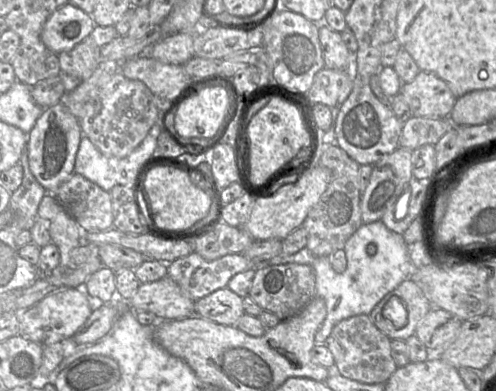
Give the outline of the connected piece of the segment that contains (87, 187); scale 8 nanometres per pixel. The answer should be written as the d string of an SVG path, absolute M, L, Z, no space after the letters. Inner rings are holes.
M73 173L51 192L84 233L106 231L113 227L109 192L80 174Z

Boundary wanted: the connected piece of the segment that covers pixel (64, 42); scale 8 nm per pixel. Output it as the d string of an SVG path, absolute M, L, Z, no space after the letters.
M68 2L49 16L43 26L41 40L58 55L82 42L95 26L90 14Z

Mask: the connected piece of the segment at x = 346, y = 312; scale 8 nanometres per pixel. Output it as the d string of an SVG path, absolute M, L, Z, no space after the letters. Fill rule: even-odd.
M381 220L363 223L346 241L343 249L347 258L347 268L343 273L334 271L329 257L317 257L307 247L295 254L279 254L263 262L278 265L297 261L313 268L316 296L322 298L326 305L326 318L315 334L314 345L324 345L333 327L340 321L352 316L369 315L388 293L410 279L414 271L403 235L389 230Z

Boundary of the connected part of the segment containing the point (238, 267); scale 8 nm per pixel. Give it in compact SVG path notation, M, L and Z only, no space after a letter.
M192 252L167 265L167 275L194 301L226 287L234 275L256 267L243 253L206 260Z

